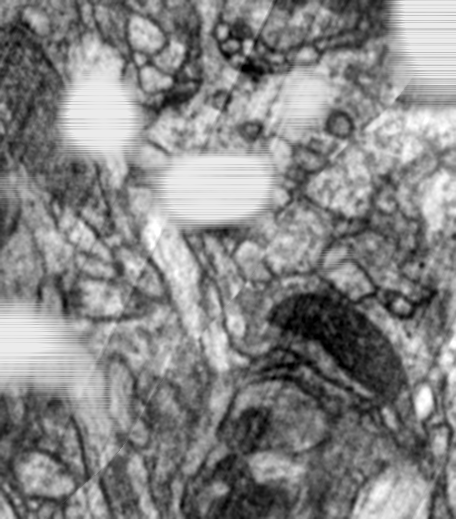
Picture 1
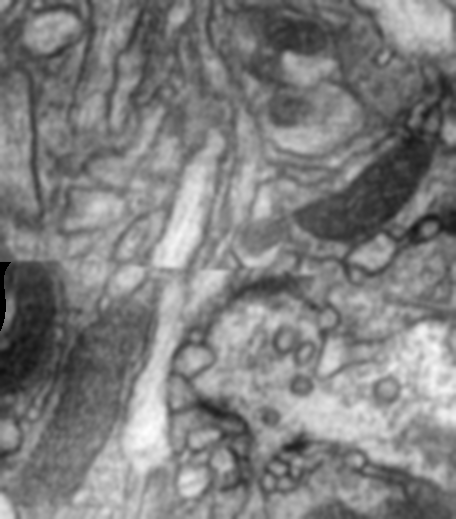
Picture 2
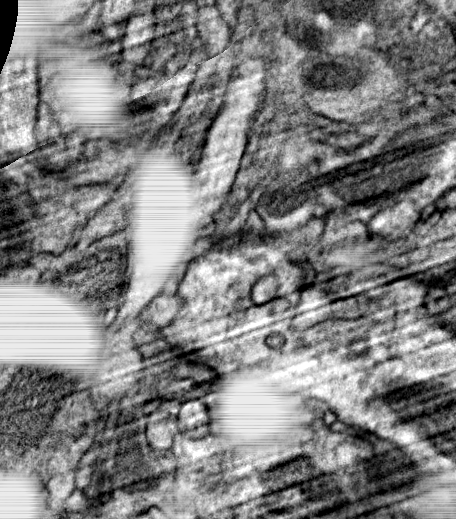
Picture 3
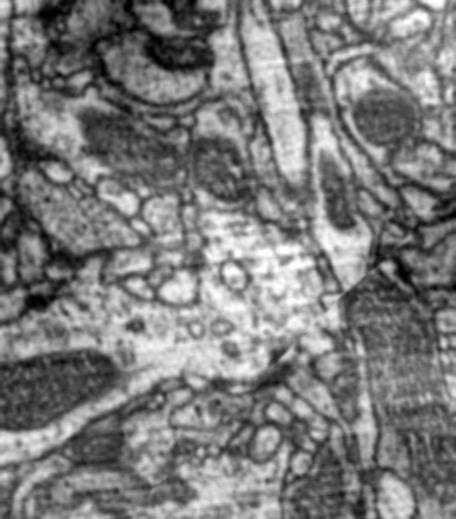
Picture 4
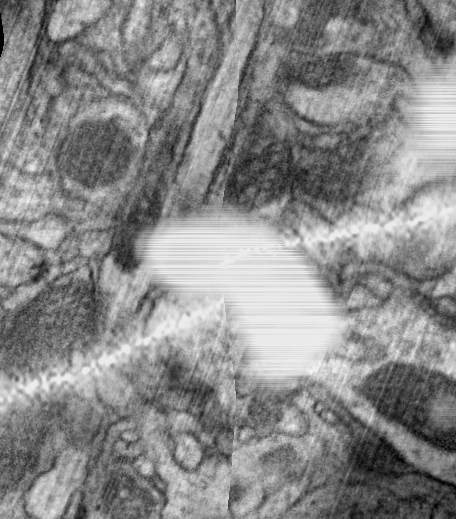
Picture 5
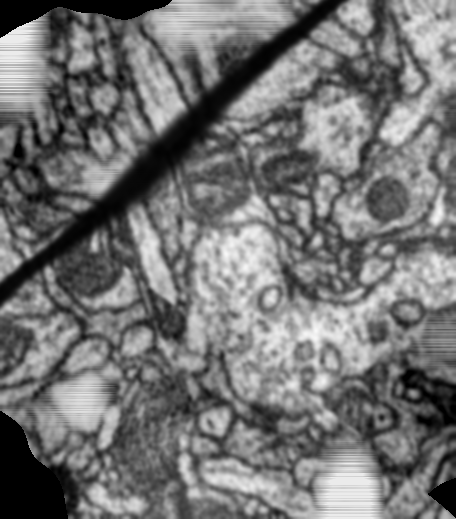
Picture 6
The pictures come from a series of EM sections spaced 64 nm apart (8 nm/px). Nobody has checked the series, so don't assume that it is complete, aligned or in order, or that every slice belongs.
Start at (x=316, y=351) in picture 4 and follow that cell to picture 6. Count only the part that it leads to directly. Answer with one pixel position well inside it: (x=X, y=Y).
(x=216, y=422)

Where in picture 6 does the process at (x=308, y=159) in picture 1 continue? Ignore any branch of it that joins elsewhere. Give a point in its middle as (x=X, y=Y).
(x=373, y=270)

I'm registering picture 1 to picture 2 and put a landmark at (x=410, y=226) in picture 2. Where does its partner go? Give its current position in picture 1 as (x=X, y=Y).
(x=384, y=307)

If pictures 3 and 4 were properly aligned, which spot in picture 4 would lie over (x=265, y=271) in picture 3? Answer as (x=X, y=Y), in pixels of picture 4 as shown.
(x=237, y=257)

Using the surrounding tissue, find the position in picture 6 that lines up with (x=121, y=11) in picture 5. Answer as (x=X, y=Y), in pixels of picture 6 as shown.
(x=30, y=129)

